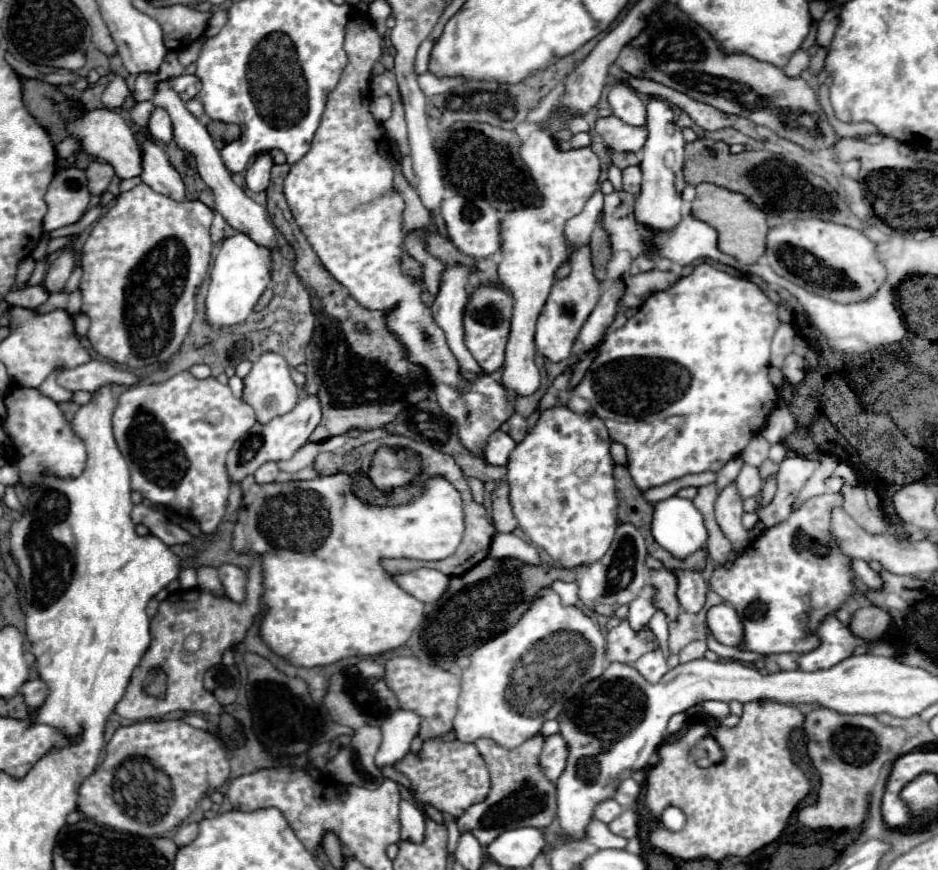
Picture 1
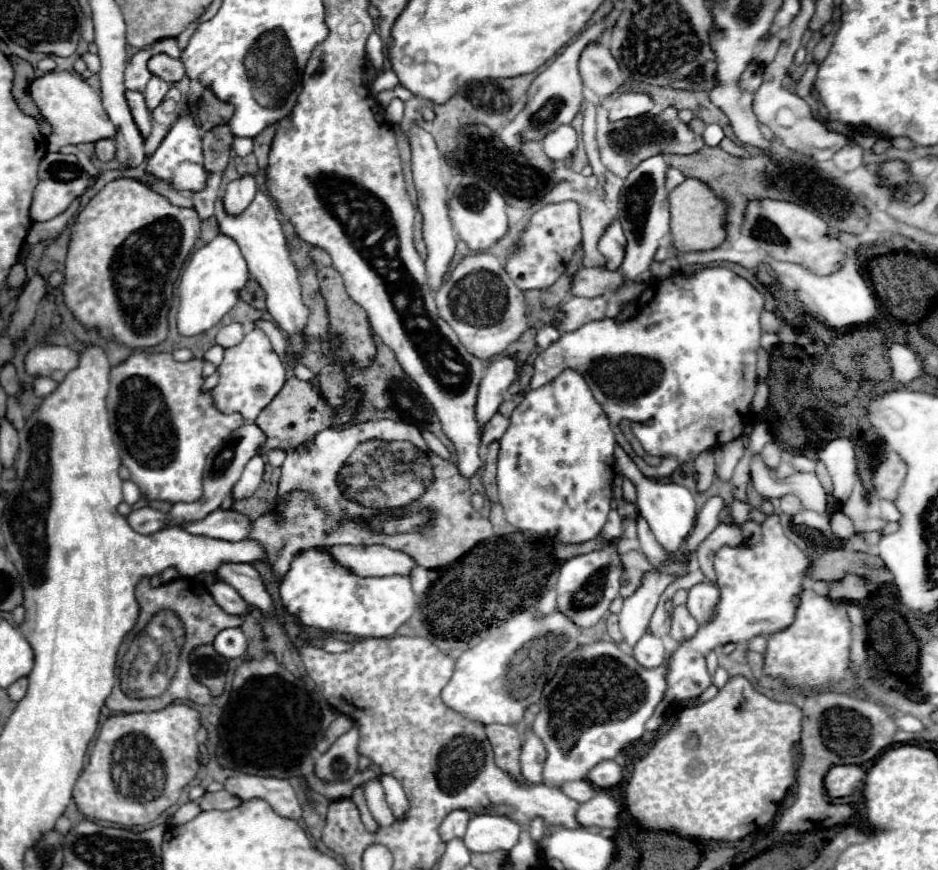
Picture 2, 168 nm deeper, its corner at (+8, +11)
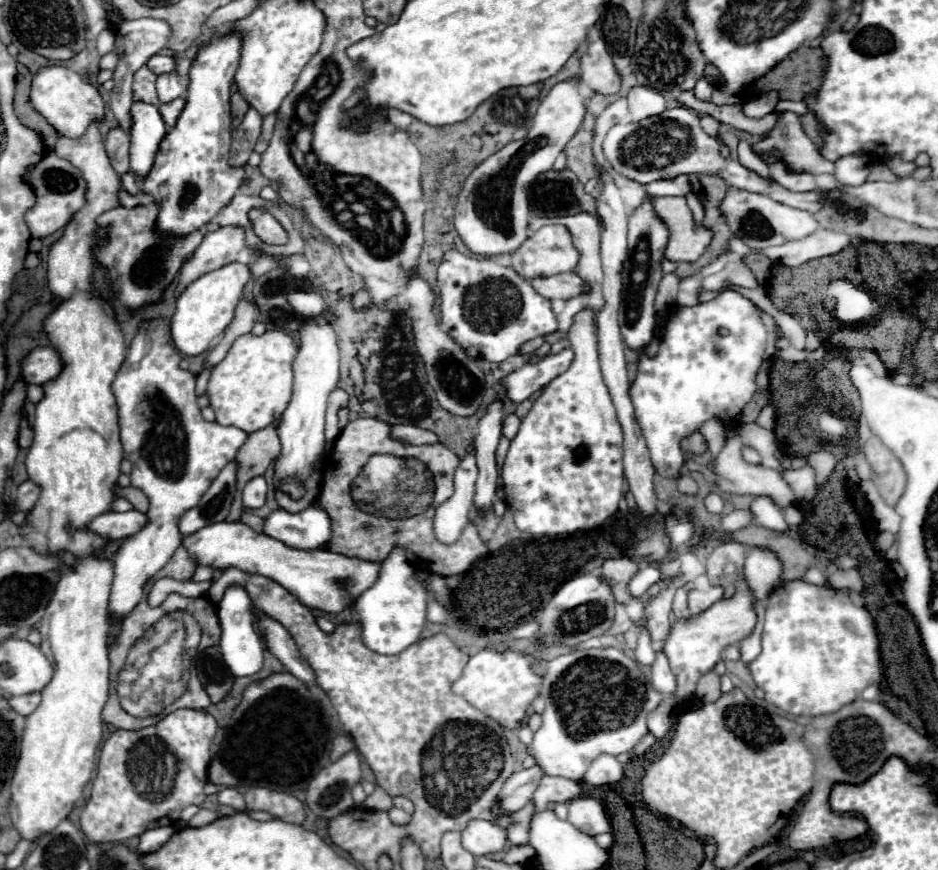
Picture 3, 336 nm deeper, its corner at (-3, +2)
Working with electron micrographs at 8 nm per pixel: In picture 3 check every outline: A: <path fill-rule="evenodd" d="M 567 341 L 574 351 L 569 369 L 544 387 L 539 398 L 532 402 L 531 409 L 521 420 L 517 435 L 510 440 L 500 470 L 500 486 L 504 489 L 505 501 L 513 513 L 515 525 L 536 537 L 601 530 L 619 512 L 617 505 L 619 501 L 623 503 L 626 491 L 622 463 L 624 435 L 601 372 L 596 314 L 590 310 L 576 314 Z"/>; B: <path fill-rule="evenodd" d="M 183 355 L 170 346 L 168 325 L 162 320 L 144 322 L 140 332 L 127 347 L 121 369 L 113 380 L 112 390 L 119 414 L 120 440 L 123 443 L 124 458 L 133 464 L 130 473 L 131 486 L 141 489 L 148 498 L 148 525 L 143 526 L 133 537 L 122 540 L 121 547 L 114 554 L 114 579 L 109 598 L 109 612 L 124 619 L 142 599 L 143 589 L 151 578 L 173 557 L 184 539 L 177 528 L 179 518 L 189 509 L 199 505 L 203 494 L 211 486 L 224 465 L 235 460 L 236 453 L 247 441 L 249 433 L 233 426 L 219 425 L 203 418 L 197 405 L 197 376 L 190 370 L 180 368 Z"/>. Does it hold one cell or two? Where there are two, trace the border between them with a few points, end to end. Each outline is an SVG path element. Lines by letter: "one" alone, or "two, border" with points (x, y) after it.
A: one
B: one

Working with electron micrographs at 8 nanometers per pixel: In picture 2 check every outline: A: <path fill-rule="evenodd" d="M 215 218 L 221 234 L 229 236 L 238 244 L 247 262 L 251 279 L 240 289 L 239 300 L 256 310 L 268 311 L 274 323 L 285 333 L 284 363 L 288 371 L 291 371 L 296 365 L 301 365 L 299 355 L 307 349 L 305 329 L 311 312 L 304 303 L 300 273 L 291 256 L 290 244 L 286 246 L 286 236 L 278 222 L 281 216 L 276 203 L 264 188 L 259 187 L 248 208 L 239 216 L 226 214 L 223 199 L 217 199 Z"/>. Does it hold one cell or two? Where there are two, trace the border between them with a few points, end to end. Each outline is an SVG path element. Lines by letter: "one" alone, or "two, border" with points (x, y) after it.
A: two, border (251, 279), (255, 279), (265, 292), (265, 306), (267, 310)

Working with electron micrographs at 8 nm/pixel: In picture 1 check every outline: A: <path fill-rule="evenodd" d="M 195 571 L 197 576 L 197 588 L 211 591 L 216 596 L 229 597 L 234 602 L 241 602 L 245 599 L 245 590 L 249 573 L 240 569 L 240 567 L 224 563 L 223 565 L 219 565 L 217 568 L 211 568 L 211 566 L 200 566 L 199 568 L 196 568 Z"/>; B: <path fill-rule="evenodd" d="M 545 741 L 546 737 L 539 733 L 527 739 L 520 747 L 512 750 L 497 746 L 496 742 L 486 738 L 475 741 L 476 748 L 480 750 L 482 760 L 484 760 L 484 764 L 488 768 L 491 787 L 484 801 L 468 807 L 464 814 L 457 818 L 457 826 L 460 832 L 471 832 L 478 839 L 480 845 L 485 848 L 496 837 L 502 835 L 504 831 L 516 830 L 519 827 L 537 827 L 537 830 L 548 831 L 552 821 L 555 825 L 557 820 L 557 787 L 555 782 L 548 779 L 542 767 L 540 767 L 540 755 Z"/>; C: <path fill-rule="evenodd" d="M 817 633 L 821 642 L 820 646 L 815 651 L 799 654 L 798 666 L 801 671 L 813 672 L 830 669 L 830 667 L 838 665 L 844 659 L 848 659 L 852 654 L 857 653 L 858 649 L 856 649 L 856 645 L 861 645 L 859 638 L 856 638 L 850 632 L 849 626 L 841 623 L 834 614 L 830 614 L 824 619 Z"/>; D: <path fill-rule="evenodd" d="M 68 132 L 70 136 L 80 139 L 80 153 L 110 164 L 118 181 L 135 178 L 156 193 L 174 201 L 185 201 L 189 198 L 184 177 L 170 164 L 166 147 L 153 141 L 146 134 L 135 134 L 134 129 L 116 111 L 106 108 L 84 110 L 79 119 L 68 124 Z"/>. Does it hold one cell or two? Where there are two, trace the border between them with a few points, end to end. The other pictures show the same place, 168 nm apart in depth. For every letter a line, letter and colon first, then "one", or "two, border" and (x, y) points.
A: two, border (217, 568), (217, 577), (225, 595)
B: one
C: one
D: two, border (137, 134), (136, 137), (143, 152), (141, 157), (142, 169), (138, 178)

